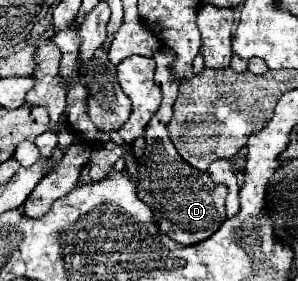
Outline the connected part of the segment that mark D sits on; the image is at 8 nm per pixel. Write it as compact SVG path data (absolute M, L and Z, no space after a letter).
M164 48L164 50L158 50L154 54L154 60L156 60L156 84L162 88L162 104L160 104L158 112L154 114L152 122L146 128L146 150L144 150L144 158L138 160L138 168L140 168L140 174L142 174L142 178L138 182L138 198L142 198L152 208L154 218L156 218L160 230L166 236L170 236L178 244L188 246L188 244L196 244L196 242L202 242L208 236L212 236L222 226L222 222L226 220L226 206L224 206L226 186L224 184L214 184L206 172L194 170L188 162L184 162L180 158L174 144L170 142L170 132L168 132L166 126L172 118L172 104L174 104L176 94L178 94L178 76L172 72L174 54L168 48Z

